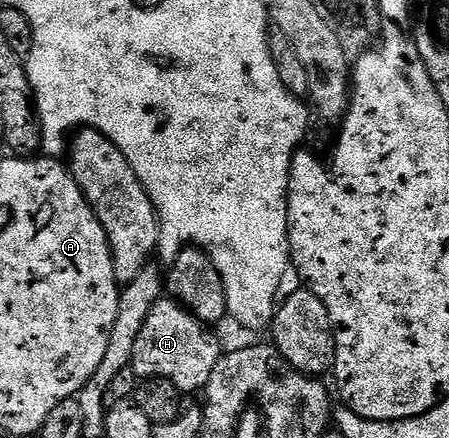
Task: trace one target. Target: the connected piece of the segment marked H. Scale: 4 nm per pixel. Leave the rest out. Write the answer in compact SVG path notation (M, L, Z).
M164 298L156 302L153 310L149 310L149 318L145 318L145 326L141 326L141 334L137 336L137 346L133 346L133 358L130 368L141 378L158 378L173 382L180 392L190 394L206 389L209 374L213 374L213 366L222 358L225 351L224 345L219 345L219 340L214 336L212 329L202 324L198 317L188 312L178 300Z

